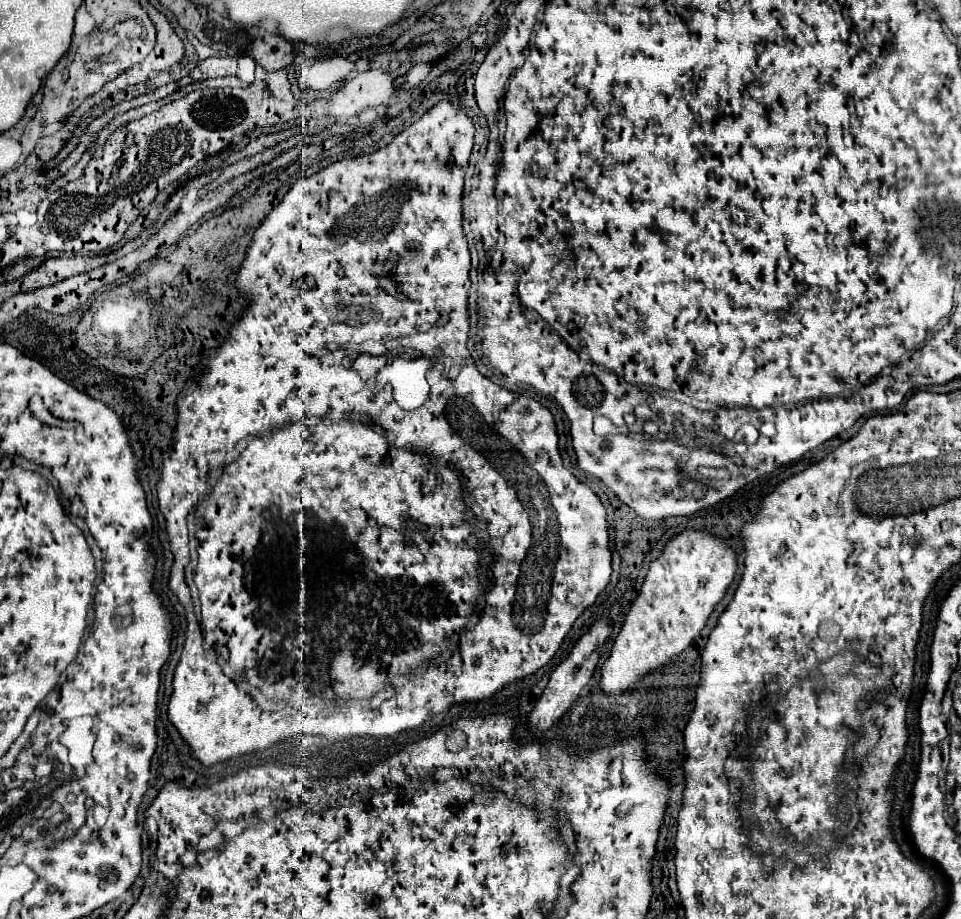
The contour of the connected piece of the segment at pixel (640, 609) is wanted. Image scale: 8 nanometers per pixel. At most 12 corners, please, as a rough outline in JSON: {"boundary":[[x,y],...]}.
{"boundary":[[683,530],[651,564],[601,668],[619,698],[687,650],[735,572]]}

